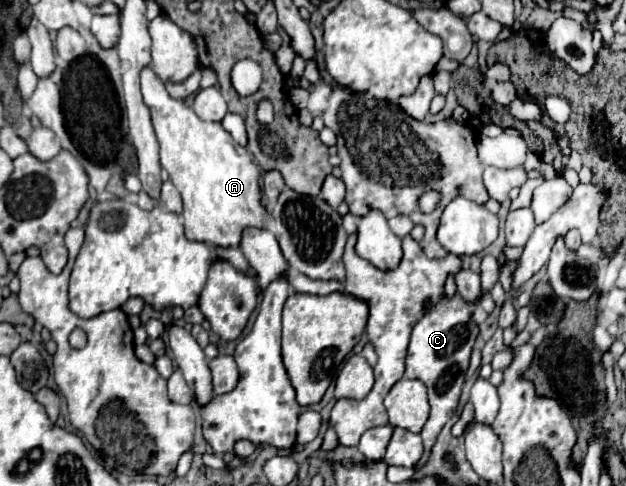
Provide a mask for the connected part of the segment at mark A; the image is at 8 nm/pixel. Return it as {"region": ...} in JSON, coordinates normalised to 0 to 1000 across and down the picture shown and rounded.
{"region":[[[230,140],[224,160],[227,198],[243,230],[243,255],[256,296],[256,337],[294,412],[291,449],[297,490],[342,502],[345,510],[380,510],[387,473],[422,469],[428,440],[415,416],[422,403],[409,374],[415,346],[403,317],[351,251],[326,251],[294,206],[275,202],[243,140]]]}

